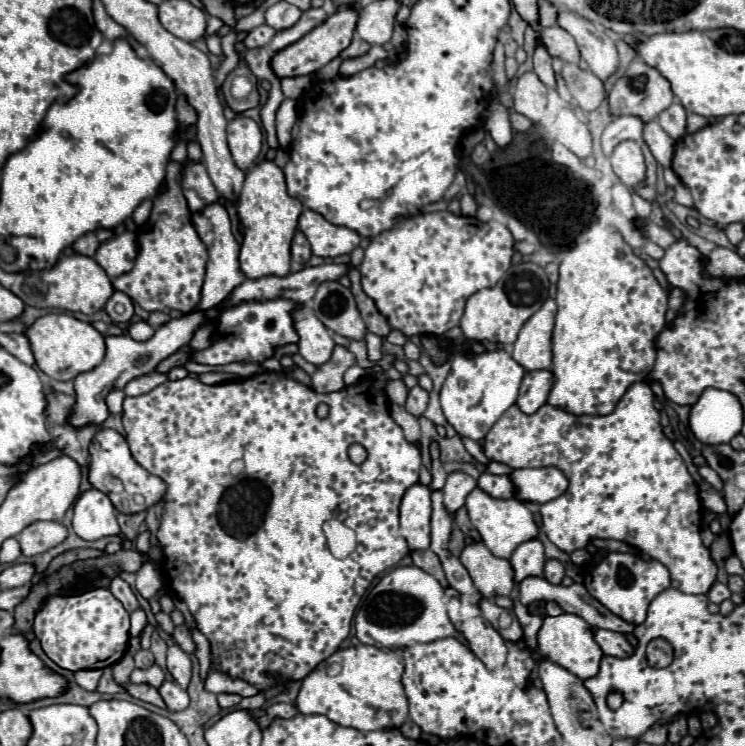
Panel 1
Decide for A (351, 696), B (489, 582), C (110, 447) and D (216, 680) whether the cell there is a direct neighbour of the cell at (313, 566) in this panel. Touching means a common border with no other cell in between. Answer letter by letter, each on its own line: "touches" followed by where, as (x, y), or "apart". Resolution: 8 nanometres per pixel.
A: touches (320, 663)
B: apart
C: touches (146, 469)
D: touches (236, 677)

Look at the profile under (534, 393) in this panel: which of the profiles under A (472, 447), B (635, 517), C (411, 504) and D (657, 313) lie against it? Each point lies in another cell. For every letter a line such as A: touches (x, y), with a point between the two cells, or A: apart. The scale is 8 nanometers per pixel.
A: apart
B: touches (527, 413)
C: apart
D: touches (550, 384)

